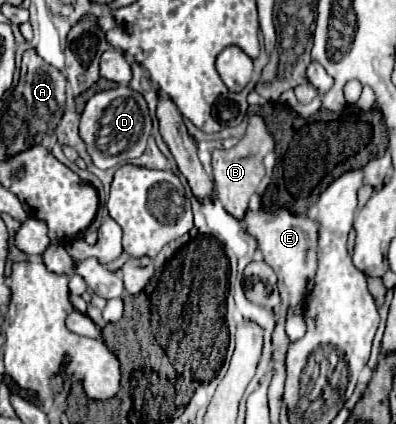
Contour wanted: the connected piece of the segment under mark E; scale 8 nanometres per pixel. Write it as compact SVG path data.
M277 210L277 212L247 212L241 218L241 224L245 226L245 232L249 232L265 258L265 262L275 270L279 278L279 296L281 296L281 310L285 312L289 308L295 308L301 298L305 296L307 284L315 276L315 248L317 248L317 228L315 220L307 216L295 216L291 212Z

